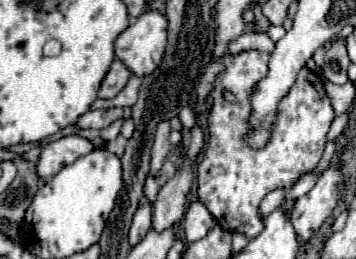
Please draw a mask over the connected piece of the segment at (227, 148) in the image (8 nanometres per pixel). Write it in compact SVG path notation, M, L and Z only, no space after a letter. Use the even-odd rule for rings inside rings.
M249 50L243 54L229 54L225 58L225 72L219 76L215 90L213 90L213 108L209 112L209 140L207 140L207 148L205 154L197 166L197 182L199 182L199 190L197 196L199 200L207 206L207 210L215 216L215 220L219 222L219 226L223 226L223 230L231 230L231 232L241 232L247 238L255 238L255 234L259 234L259 230L263 230L263 220L257 214L257 206L261 202L261 198L281 186L291 186L295 184L303 174L307 174L309 170L313 170L323 154L325 148L325 134L335 118L331 102L327 98L325 86L321 82L321 78L311 72L307 67L299 70L295 84L291 86L289 94L283 96L283 100L277 104L277 114L275 114L275 122L271 128L271 138L263 148L251 148L247 144L247 134L253 132L253 128L249 126L249 116L251 116L251 94L255 92L255 86L259 80L265 78L269 66L269 54L257 52L257 50ZM229 90L235 94L235 104L227 102L223 98L223 92Z

